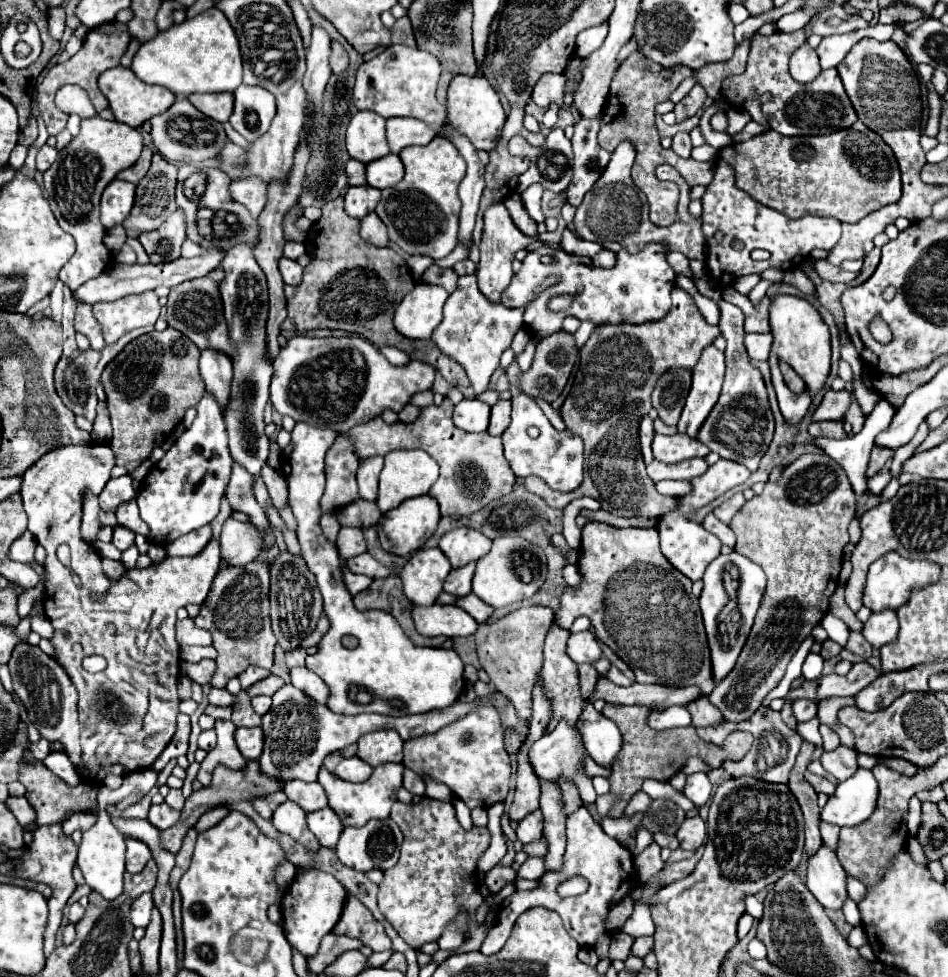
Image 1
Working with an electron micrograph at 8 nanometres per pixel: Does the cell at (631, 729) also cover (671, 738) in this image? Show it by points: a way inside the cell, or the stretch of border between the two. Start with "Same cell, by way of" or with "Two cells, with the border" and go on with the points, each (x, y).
Same cell, by way of (651, 741)

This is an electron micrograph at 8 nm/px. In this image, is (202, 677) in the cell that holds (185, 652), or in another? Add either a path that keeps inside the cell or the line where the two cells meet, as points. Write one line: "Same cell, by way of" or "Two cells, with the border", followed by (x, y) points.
Two cells, with the border (182, 663), (188, 662), (196, 664), (206, 659), (215, 660)

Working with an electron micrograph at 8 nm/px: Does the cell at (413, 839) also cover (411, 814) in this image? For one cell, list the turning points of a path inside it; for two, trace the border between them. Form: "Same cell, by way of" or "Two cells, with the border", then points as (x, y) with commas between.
Same cell, by way of (412, 827)

